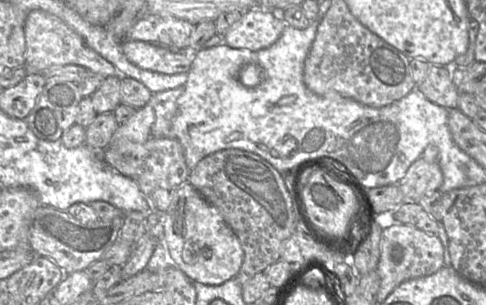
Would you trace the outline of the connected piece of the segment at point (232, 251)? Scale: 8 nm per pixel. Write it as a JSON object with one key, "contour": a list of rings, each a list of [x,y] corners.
{"contour":[[[188,182],[177,188],[172,207],[164,214],[164,239],[169,249],[169,260],[194,284],[218,286],[237,276],[244,259],[240,241],[227,225],[219,210],[208,203]]]}

